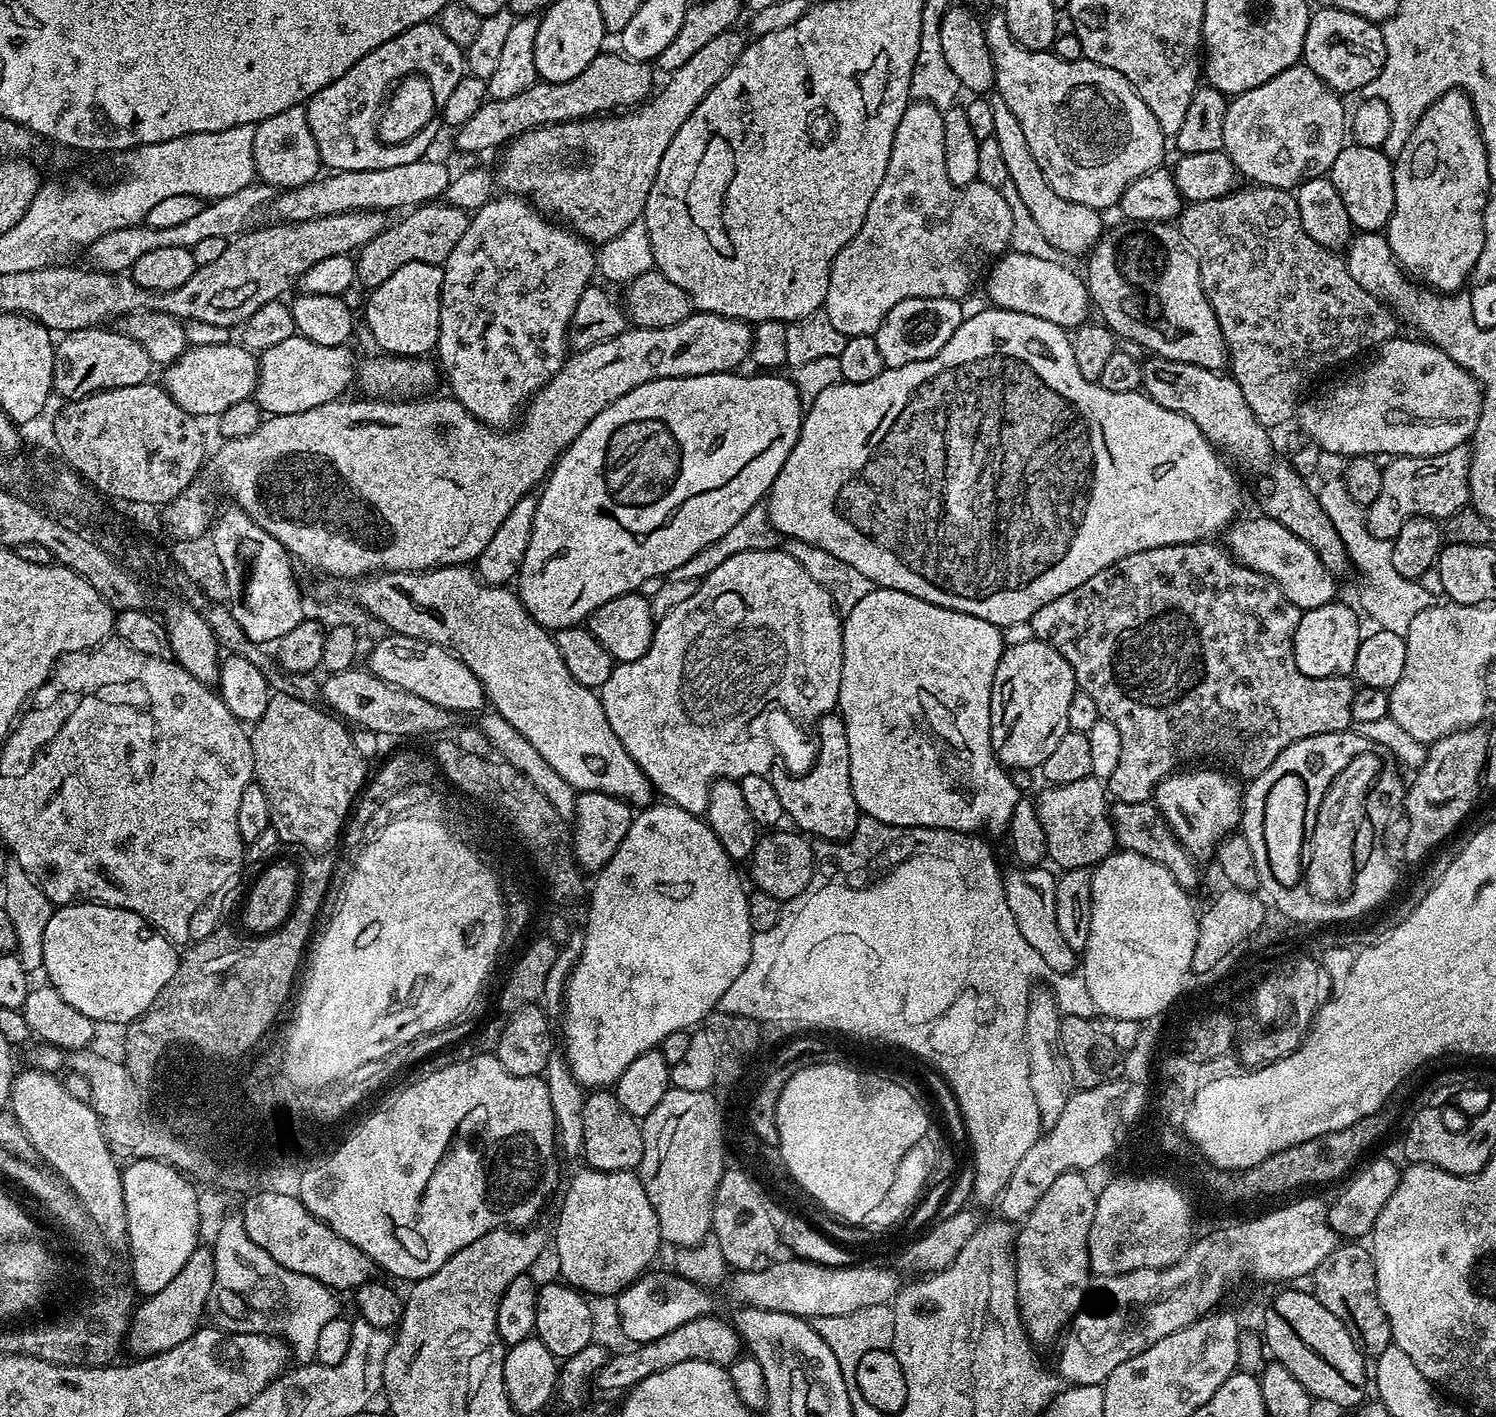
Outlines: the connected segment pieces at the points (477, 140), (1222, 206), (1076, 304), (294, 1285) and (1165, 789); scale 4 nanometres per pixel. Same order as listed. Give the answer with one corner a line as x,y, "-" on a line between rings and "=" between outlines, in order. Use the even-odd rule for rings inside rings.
605,51
594,58
578,78
561,84
538,82
514,98
491,98
485,100
478,111
461,128
455,129
456,148
460,152
488,152
491,148
507,146
532,128
544,128
547,124
562,124
569,120
582,120
597,114
608,114
619,104
639,106
653,95
651,63
629,60
615,51
=
1241,186
1235,192
1226,194
1222,198
1214,198
1210,202
1189,203
1178,217
1178,227
1185,242
1192,249
1192,253
1196,255
1204,293
1218,318
1218,326
1222,330
1224,341
1228,347
1227,367
1230,369
1231,376
1238,382
1238,390
1242,390
1242,398
1246,400
1246,406
1250,406
1254,418
1262,425
1284,424
1291,416
1293,419
1297,415
1298,405
1305,395
1303,392
1307,390
1311,380
1318,379
1327,368
1332,368
1335,364
1344,364
1347,360
1354,359
1359,352
1369,351
1368,353
1371,353
1397,335
1396,315
1381,300
1374,298
1374,294
1366,294
1366,290
1362,290
1362,286
1358,286
1358,282
1354,282
1354,278
1350,278
1347,263
1341,257
1339,260
1336,257
1339,255
1335,251
1314,242
1314,238
1310,238
1310,234
1306,234
1306,230
1302,230
1300,207
1296,205
1295,195
1287,188
=
1007,251
997,257
987,271
984,285
993,307
1012,310
1014,313
1031,314
1054,322
1065,330
1075,330
1091,313
1091,296
1085,279
1064,268
1061,261
1035,258
1021,252
=
228,1214
222,1224
224,1248
220,1248
220,1280
214,1278
214,1303
210,1316
216,1319
213,1321
219,1327
229,1332
283,1338
290,1345
291,1355
295,1359
297,1356
301,1365
311,1365
316,1358
322,1326
337,1315
337,1297
333,1289
322,1282
286,1270
274,1262
270,1254
264,1256
264,1264
248,1264
248,1260
244,1260
244,1264
232,1264
232,1252
236,1252
236,1256
240,1256
240,1252
256,1252
250,1240
240,1240
240,1232
232,1232
232,1228
240,1228
240,1219
239,1215
-
224,1252
228,1252
228,1256
224,1256
=
1200,766
1197,772
1184,772
1188,770
1177,770
1165,780
1160,781
1154,793
1154,803
1163,815
1170,830
1182,842
1182,846
1192,853
1193,857
1211,857
1214,849
1225,836
1229,835
1240,823
1240,810
1242,807
1242,788
1236,785
1235,779
1227,780
1225,773
1211,772
1208,766

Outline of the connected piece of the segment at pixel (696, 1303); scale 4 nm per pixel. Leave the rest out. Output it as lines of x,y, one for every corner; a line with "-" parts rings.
649,1270
636,1281
634,1293
621,1294
615,1297
616,1312
620,1315
620,1328
624,1336
633,1345
654,1342
662,1338
664,1334
670,1334
670,1330
678,1330
678,1326
685,1325
696,1318
711,1316
717,1311
716,1304
707,1287
694,1281
688,1281
686,1277
676,1274
675,1271
656,1272

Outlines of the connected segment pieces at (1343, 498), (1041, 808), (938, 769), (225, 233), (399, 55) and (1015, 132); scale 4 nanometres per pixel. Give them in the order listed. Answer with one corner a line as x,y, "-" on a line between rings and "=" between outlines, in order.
1343,479
1326,481
1319,487
1318,499
1326,518
1330,518
1334,530
1338,530
1338,538
1342,538
1346,546
1351,567
1357,568
1364,575
1364,584
1372,591
1368,596
1368,612
1376,623
1373,625
1402,637
1407,636
1410,622
1414,622
1414,614
1432,607
1434,597
1426,589
1419,588
1421,585
1417,581
1402,578
1402,574
1394,570
1392,541
1370,534
1365,509
1358,502
1354,502
=
1090,775
1078,782
1069,784
1058,784
1045,787
1040,800
1035,801
1036,813
1042,822
1042,830
1046,830
1046,846
1048,847
1047,859
1057,869
1067,870
1069,868
1087,868
1100,864
1107,856
1111,856
1117,847
1116,831
1112,828
1112,817
1110,815
1110,797
1106,791
1103,780
1096,779
=
873,587
872,592
866,594
862,602
858,602
858,606
847,609
842,623
842,682
838,712
844,718
846,742
850,742
850,786
854,790
854,802
861,813
883,824
903,828
945,828
969,834
987,834
989,837
996,836
999,832
1000,835
1007,833
1014,806
1022,799
1022,792
1016,789
1015,782
1008,777
1011,775
996,759
990,738
990,694
998,662
1006,647
1005,633
997,624
991,624
982,618
931,604
902,590
878,587
=
253,182
234,194
227,194
226,197
218,197
211,202
205,203
194,214
194,218
186,218
186,222
171,224
165,228
149,228
147,223
141,222
114,230
110,234
102,234
94,243
87,245
86,252
93,265
102,272
115,272
117,274
127,273
142,258
142,254
149,250
162,250
162,246
182,246
192,249
198,242
205,238
235,238
242,232
249,231
257,223
260,211
271,205
274,200
274,189
272,185
263,182
=
425,22
415,24
410,30
390,38
370,54
363,56
358,63
350,66
342,78
330,82
318,94
307,101
306,111
310,124
310,134
318,146
321,165
325,169
337,172
357,172
358,170
386,170
386,166
406,166
415,160
425,159
428,147
436,140
441,125
431,124
416,140
404,145
404,148
382,148
372,140
372,112
376,112
376,100
384,96
388,80
396,80
401,72
408,68
419,68
421,73
430,73
429,82
433,92
444,105
450,98
454,86
466,75
466,56
446,34
442,34
439,23
=
996,94
991,97
994,110
994,130
998,146
1002,146
1002,158
1006,162
1006,174
1009,181
1018,190
1022,202
1026,202
1026,210
1034,214
1034,222
1042,229
1046,242
1054,246
1057,253
1068,256
1080,256
1092,251
1102,239
1102,227
1100,228
1101,213
1090,206
1082,206
1078,202
1070,202
1046,182
1042,170
1038,170
1038,162
1030,154
1030,142
1026,142
1026,133
1023,132
1018,118
1014,118
1014,110
1006,106
1006,102

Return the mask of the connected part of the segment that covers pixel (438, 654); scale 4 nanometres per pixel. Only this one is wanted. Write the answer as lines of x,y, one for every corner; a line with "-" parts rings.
384,635
388,636
382,637
368,656
367,667
375,676
410,694
418,694
418,698
426,698
426,702
434,702
434,706
442,706
452,714
479,713
479,708
485,707
484,687
476,675
445,648
409,636

